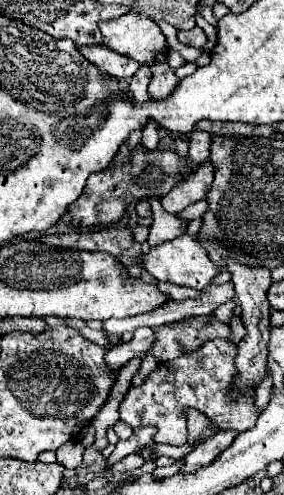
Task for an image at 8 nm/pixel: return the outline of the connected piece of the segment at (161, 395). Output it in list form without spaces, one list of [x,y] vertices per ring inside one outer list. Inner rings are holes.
[[[217,338],[201,346],[197,352],[159,364],[159,368],[147,376],[143,386],[129,388],[125,400],[119,406],[121,420],[131,428],[155,426],[157,434],[153,436],[153,442],[173,446],[183,446],[187,440],[187,420],[183,410],[189,406],[204,410],[207,418],[221,430],[249,430],[259,416],[259,410],[253,406],[253,394],[247,394],[241,404],[229,400],[229,386],[235,376],[235,354],[237,346],[231,340]]]

